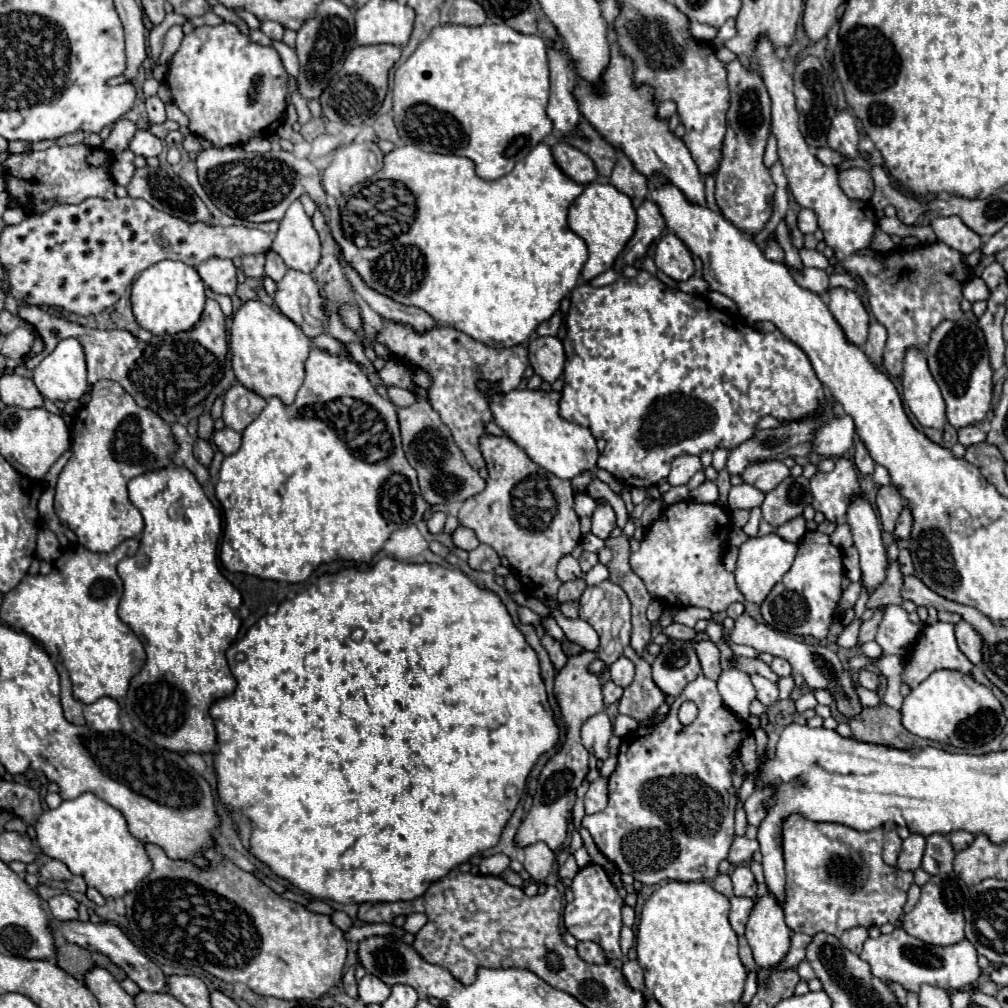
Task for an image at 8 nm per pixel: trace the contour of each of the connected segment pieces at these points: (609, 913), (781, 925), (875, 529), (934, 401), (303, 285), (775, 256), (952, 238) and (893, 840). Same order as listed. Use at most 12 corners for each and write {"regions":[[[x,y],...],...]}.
{"regions":[[[598,864],[578,870],[564,926],[622,958],[624,900]],[[770,894],[756,898],[746,940],[760,968],[790,948],[790,928]],[[856,498],[846,520],[860,552],[862,584],[884,582],[888,558],[878,518]],[[916,348],[904,360],[904,402],[924,428],[942,428],[946,408]],[[288,270],[274,302],[306,336],[328,328],[310,274]],[[768,242],[764,256],[774,262],[784,262],[784,250],[776,244]],[[940,216],[932,228],[940,242],[970,254],[982,248],[958,216]],[[894,830],[886,832],[884,838],[884,862],[896,864],[900,846],[900,836]]]}

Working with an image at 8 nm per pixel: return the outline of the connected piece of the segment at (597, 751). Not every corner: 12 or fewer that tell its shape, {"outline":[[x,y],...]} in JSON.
{"outline":[[606,712],[582,724],[582,744],[600,760],[608,758],[612,724]]}

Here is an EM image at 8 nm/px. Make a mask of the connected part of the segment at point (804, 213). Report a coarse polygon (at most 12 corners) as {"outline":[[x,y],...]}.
{"outline":[[802,208],[798,228],[802,234],[816,232],[816,214]]}

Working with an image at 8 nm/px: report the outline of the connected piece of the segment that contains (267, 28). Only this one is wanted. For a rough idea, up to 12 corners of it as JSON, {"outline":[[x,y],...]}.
{"outline":[[262,22],[260,32],[272,40],[282,40],[284,28],[278,22]]}

